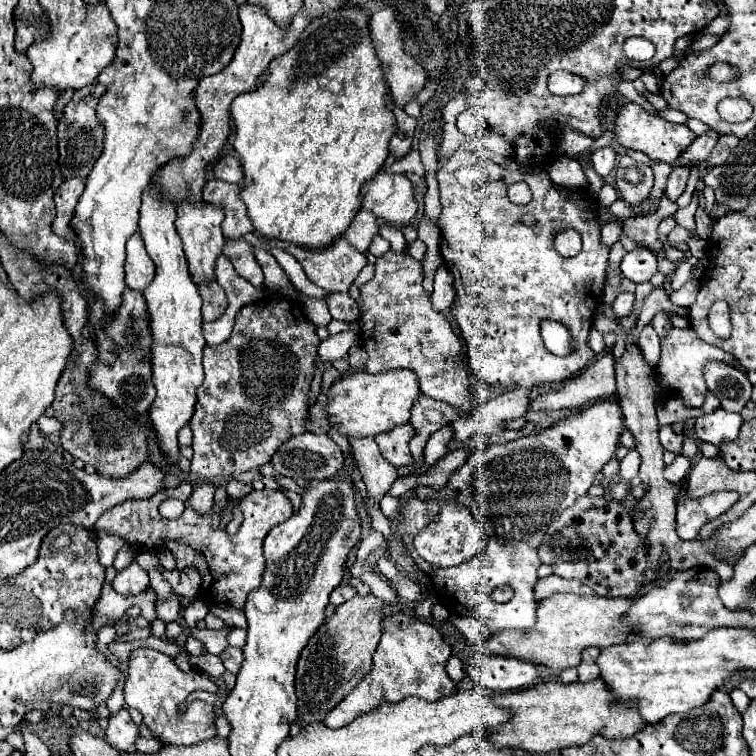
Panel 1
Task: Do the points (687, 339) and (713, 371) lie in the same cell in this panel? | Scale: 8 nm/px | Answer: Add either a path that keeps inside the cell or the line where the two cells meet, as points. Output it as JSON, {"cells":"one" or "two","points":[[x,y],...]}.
{"cells":"two","points":[[708,390],[703,375],[703,367],[709,361],[722,361],[726,364],[736,366]]}

